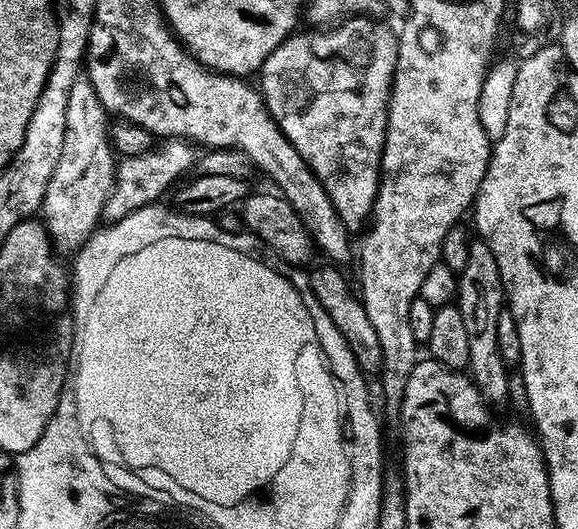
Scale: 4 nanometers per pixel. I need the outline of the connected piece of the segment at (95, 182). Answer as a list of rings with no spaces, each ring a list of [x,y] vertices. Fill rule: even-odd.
[[[85,77],[72,81],[72,89],[68,92],[68,117],[64,121],[64,149],[60,153],[59,163],[56,164],[56,173],[52,173],[52,181],[48,181],[40,212],[41,222],[46,225],[46,232],[50,235],[55,251],[63,256],[67,255],[66,257],[81,251],[90,236],[98,230],[104,201],[108,201],[114,188],[116,156],[110,146],[110,127],[106,119],[108,120],[108,113],[103,109],[100,97],[96,97],[92,81]]]

